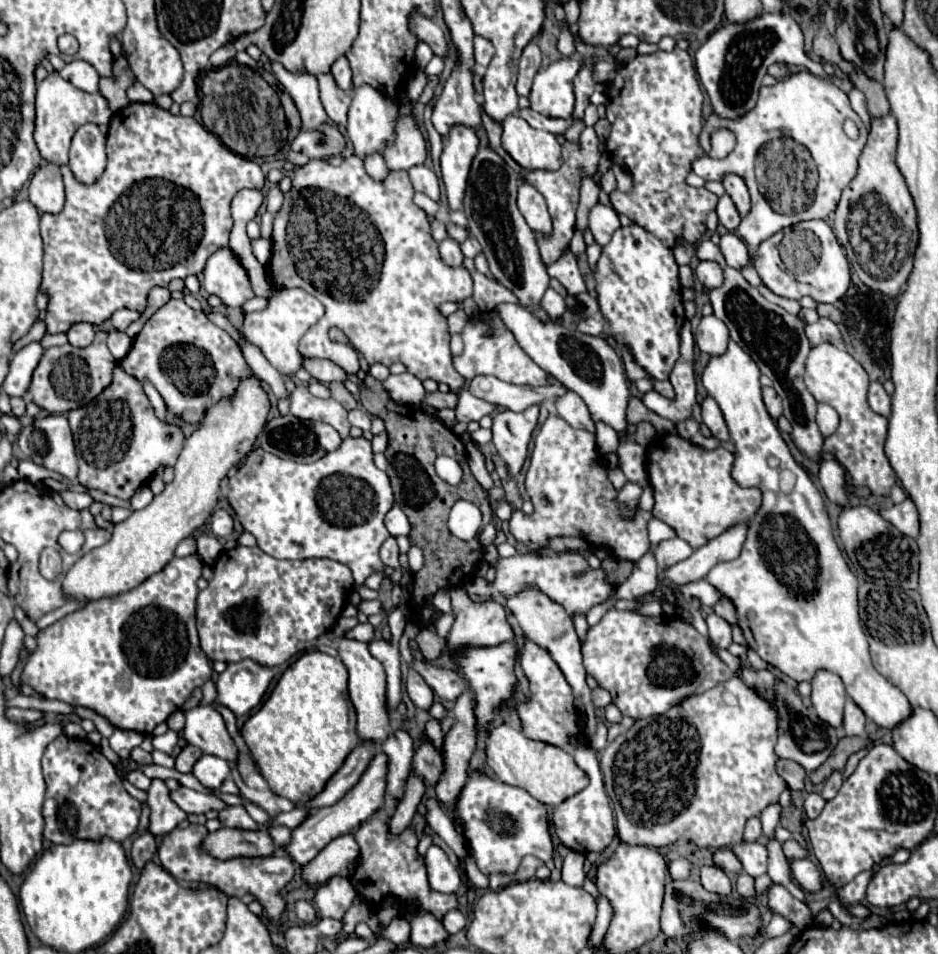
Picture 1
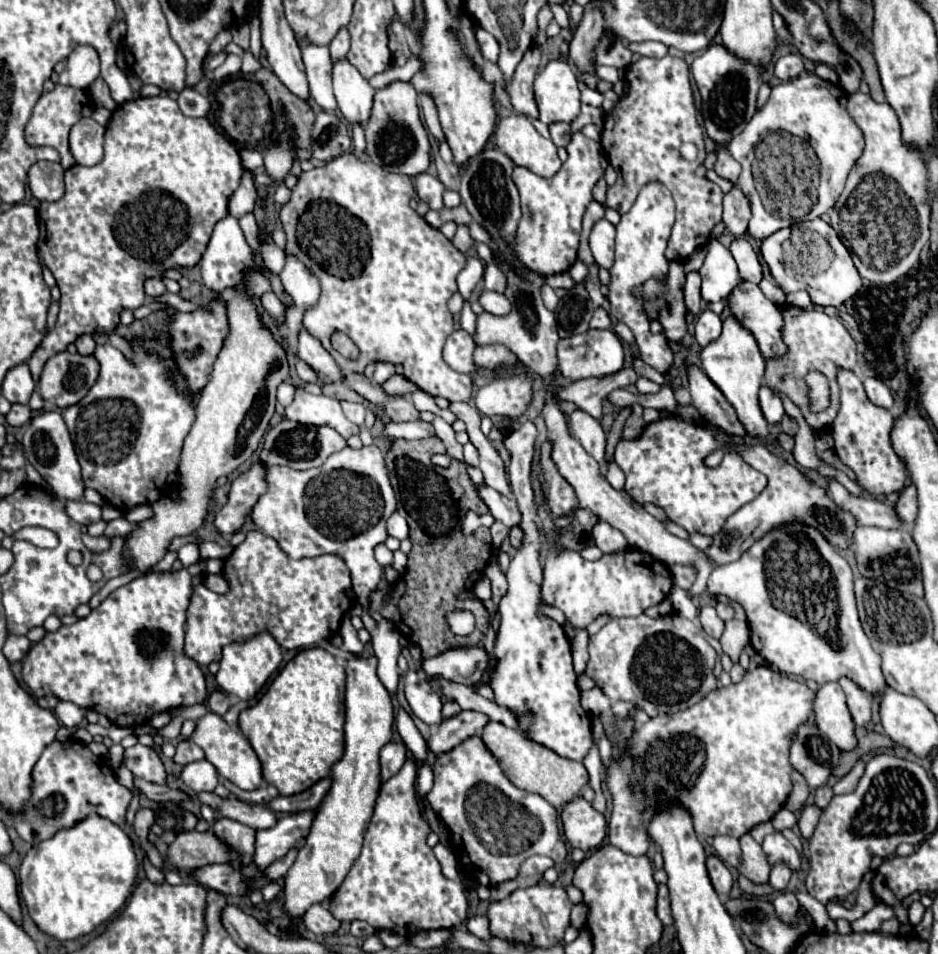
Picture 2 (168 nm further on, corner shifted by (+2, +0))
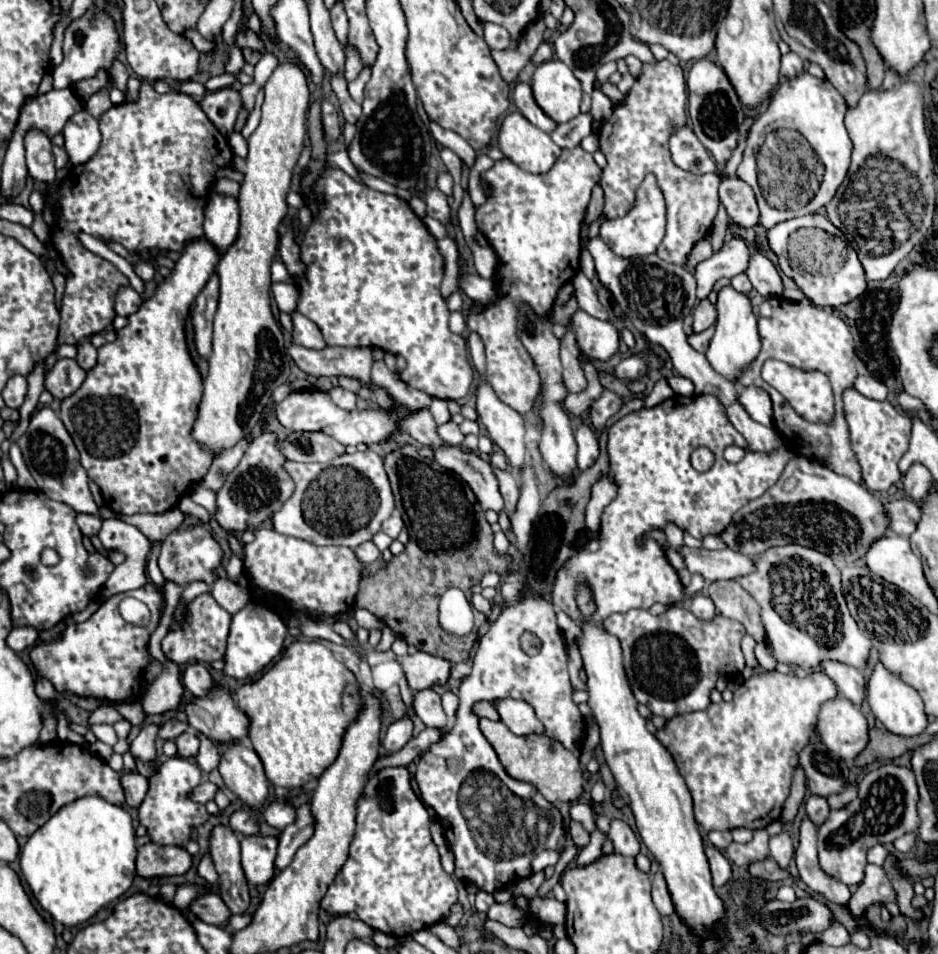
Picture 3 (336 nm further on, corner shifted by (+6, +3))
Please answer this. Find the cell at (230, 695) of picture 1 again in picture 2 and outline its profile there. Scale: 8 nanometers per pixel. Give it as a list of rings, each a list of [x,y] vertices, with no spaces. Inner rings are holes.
[[[267,631],[255,633],[253,637],[241,641],[241,643],[229,643],[223,647],[223,659],[221,659],[221,669],[217,673],[217,683],[225,693],[237,695],[239,699],[251,699],[255,693],[265,685],[269,675],[279,667],[281,663],[281,645],[275,641],[275,637]]]

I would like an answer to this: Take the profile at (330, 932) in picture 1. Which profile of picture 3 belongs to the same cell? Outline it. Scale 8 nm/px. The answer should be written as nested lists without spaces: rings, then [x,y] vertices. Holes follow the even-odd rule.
[[[405,766],[383,768],[365,786],[365,792],[359,800],[357,808],[357,830],[351,842],[349,858],[341,872],[337,874],[335,882],[329,886],[321,906],[333,914],[343,916],[355,912],[359,920],[379,932],[387,932],[389,936],[403,938],[411,936],[417,930],[429,928],[441,920],[445,920],[451,912],[451,906],[457,904],[457,882],[449,876],[439,862],[437,846],[429,834],[429,814],[423,802],[415,796],[411,788],[411,774]]]

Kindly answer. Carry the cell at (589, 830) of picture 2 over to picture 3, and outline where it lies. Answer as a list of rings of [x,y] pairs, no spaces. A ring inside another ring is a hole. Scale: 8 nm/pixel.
[[[571,820],[571,824],[569,824],[569,834],[571,834],[577,848],[583,848],[589,844],[589,832],[575,820]]]

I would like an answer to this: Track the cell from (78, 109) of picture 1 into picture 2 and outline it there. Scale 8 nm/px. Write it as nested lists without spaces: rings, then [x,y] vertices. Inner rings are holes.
[[[55,85],[55,89],[51,93],[43,93],[41,99],[37,101],[37,105],[33,107],[33,115],[25,125],[25,141],[31,147],[39,147],[39,145],[49,145],[53,149],[57,149],[61,153],[61,167],[69,169],[75,165],[75,159],[69,151],[69,129],[73,127],[73,123],[77,123],[83,117],[83,107],[89,105],[89,97],[87,93],[75,93],[75,89],[71,87],[63,87],[63,85]]]

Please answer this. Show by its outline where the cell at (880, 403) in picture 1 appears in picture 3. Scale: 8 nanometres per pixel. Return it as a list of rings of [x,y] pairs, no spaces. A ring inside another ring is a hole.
[[[859,376],[855,380],[853,388],[857,388],[863,396],[873,398],[873,400],[885,400],[887,398],[887,386],[875,378],[869,378],[869,376]]]

